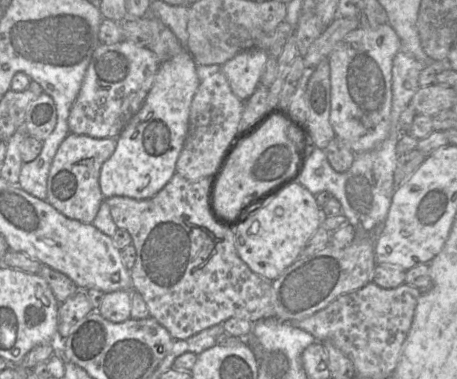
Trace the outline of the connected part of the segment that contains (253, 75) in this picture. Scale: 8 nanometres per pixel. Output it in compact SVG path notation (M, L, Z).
M252 48L241 51L221 66L232 92L242 101L249 99L260 84L268 50Z

